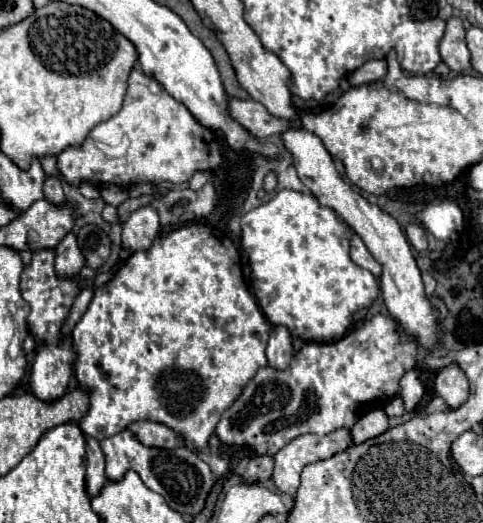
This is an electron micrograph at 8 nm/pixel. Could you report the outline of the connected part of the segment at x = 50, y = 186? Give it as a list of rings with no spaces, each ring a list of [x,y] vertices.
[[[47,176],[45,184],[43,184],[43,192],[45,192],[45,198],[51,200],[53,204],[59,204],[59,202],[65,200],[63,188],[61,188],[61,180],[57,176]]]

